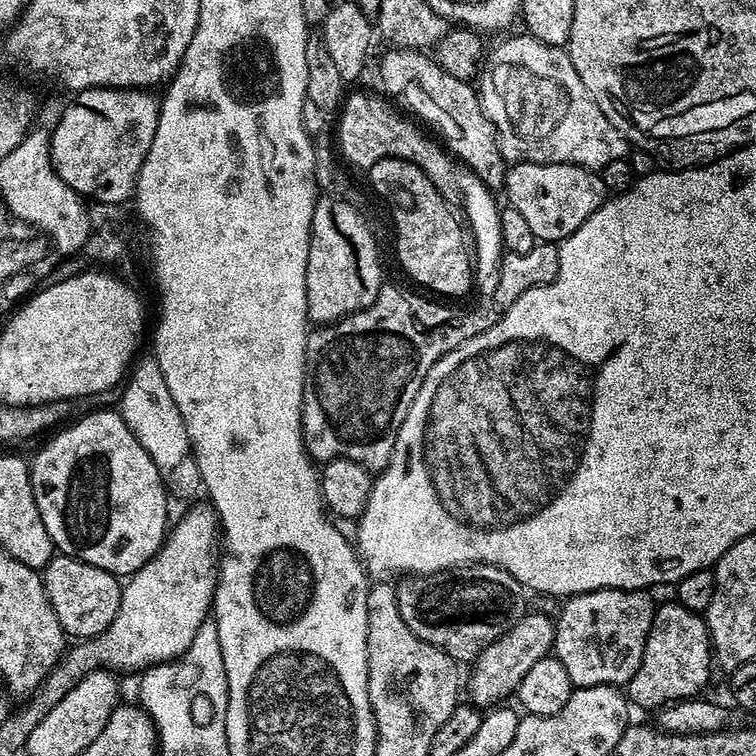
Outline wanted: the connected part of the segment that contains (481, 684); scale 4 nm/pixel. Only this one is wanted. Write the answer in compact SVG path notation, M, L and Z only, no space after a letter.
M529 610L502 638L490 642L486 650L482 650L471 661L472 673L466 676L466 696L471 703L481 710L491 709L499 705L507 696L515 693L516 687L526 678L526 674L542 658L546 658L553 651L556 643L556 621L544 612Z

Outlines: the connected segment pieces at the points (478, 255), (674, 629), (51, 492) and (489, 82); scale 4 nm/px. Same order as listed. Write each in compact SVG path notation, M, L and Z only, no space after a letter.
M356 92L352 96L351 93L338 112L338 117L340 116L339 155L361 170L372 168L374 162L382 162L382 158L391 156L417 164L426 174L426 178L434 182L442 198L462 217L464 234L470 241L470 252L474 257L475 291L480 291L484 298L491 298L496 293L496 287L500 281L500 261L506 255L502 242L501 205L496 204L495 198L492 197L495 196L493 189L487 188L469 168L464 167L448 151L447 147L439 143L436 145L422 129L415 128L402 113L395 110L400 111L393 107L383 95L367 96L364 92Z
M669 602L655 609L652 614L650 634L642 654L642 662L626 685L626 695L633 705L659 710L677 700L695 697L704 688L708 675L714 669L714 653L708 638L705 617L686 610L686 606Z
M119 411L92 412L89 416L82 416L61 427L49 439L53 440L36 457L31 457L32 493L38 514L46 526L46 534L50 534L57 553L75 556L77 560L98 566L117 578L127 578L146 566L166 539L170 528L166 480L138 438L134 438Z
M527 34L512 36L487 53L482 68L478 77L480 105L496 131L496 140L505 161L577 164L580 168L599 170L629 155L628 139L612 125L606 114L602 114L602 110L598 110L598 102L594 102L590 90L582 86L582 78L578 78L578 70L574 70L574 62L570 62L567 47L550 46Z

